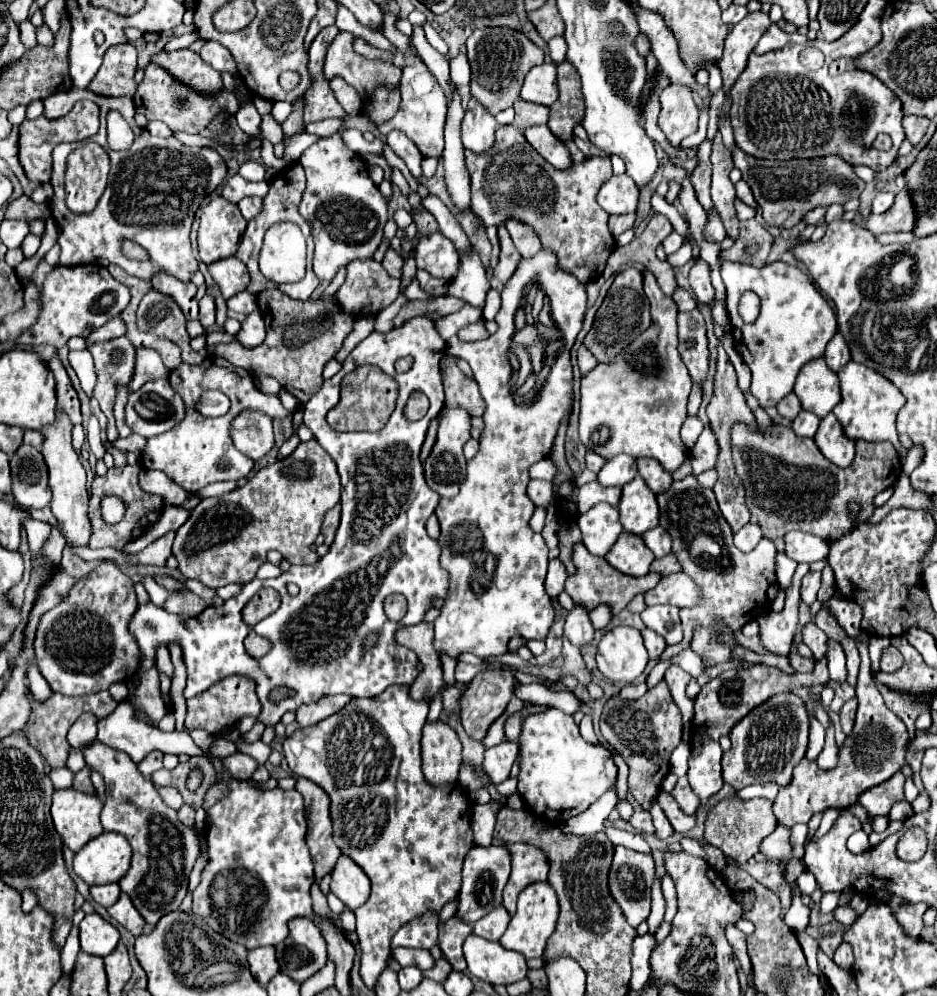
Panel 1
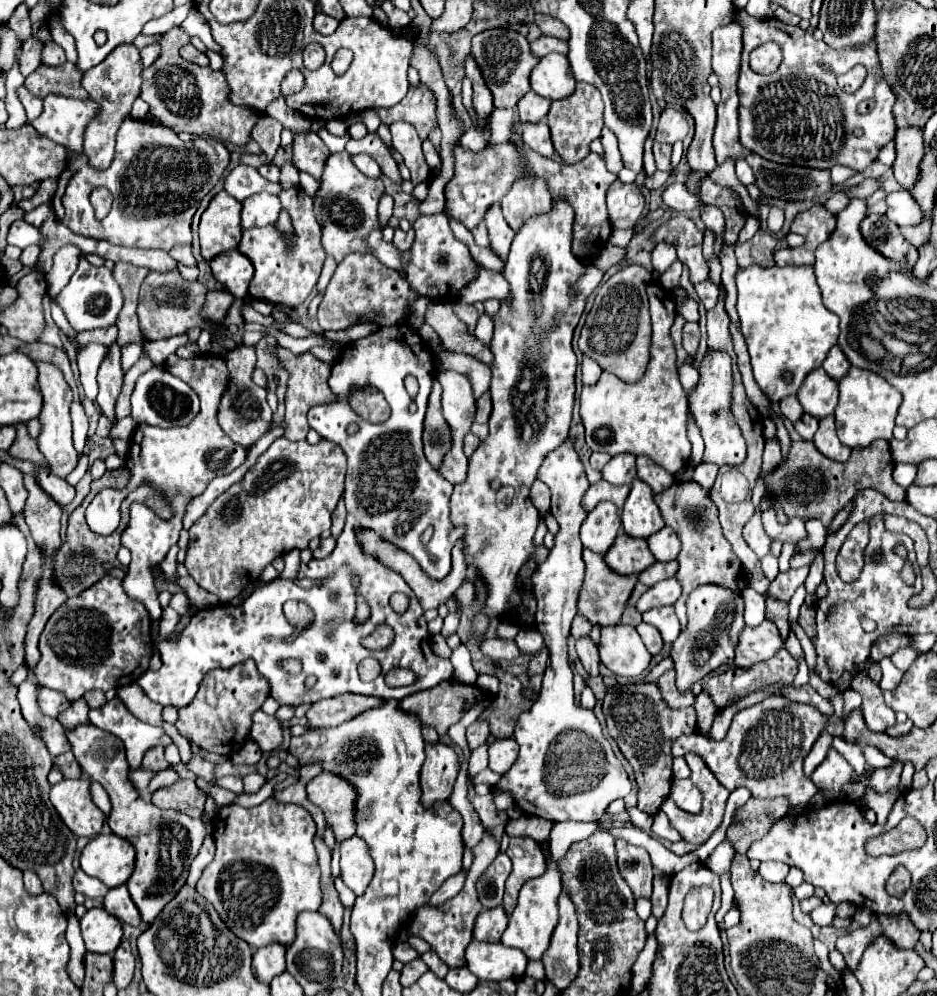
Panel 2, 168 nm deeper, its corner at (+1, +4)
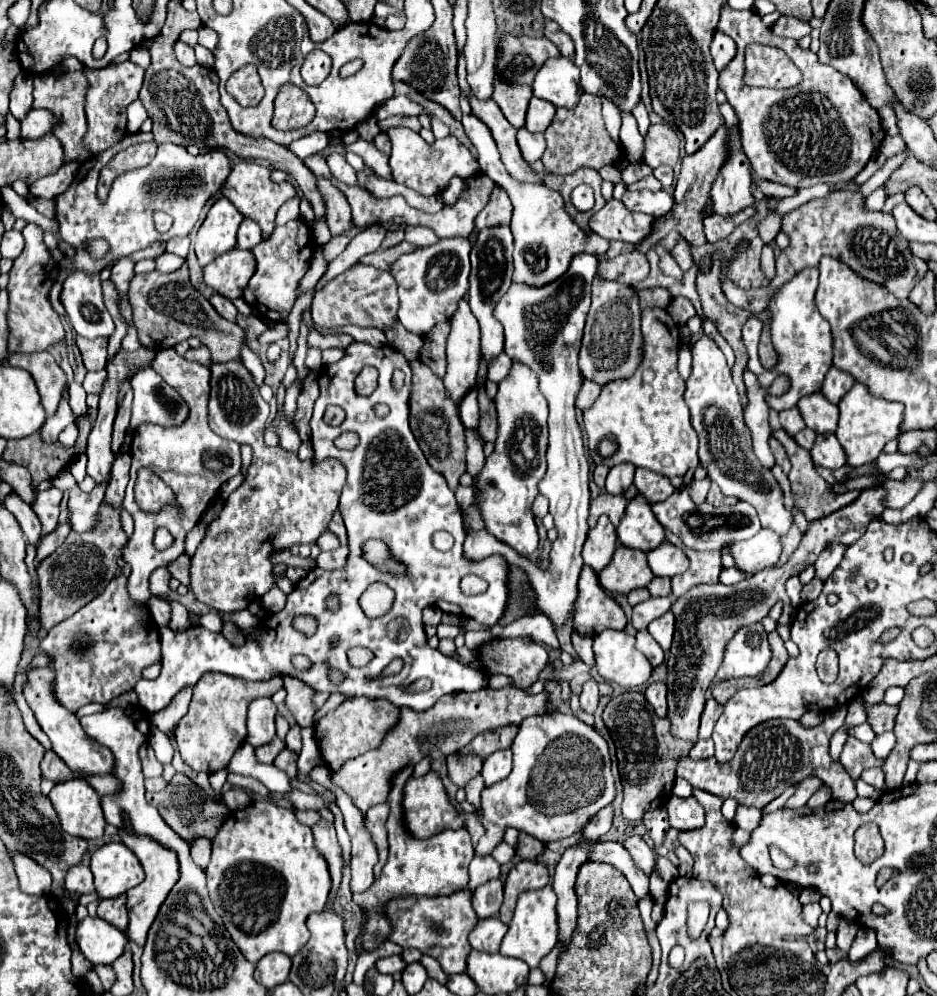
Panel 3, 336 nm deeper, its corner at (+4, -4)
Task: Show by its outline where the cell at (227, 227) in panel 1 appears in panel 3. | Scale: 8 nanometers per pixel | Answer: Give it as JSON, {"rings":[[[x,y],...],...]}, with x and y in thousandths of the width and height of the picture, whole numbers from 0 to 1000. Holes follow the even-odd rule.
{"rings":[[[239,198],[224,208],[216,228],[211,230],[207,248],[216,268],[228,262],[228,258],[243,254],[252,248],[252,232],[258,220],[260,218],[252,212],[252,208]]]}

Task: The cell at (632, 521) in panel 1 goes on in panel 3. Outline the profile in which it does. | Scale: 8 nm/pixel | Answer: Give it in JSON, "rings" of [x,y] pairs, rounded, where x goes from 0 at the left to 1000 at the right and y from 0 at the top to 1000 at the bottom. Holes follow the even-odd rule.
{"rings":[[[681,495],[674,503],[670,503],[668,515],[660,527],[660,541],[666,549],[694,553],[709,543],[711,531],[698,521],[694,505]]]}

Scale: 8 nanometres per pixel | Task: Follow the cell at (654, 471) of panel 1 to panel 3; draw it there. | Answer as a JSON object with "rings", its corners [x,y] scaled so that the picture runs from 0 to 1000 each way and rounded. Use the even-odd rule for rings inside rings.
{"rings":[[[685,469],[679,471],[677,487],[681,489],[681,493],[689,499],[689,503],[694,507],[702,505],[702,503],[709,503],[719,495],[719,489],[715,487],[715,483],[709,477],[700,477],[698,473],[685,471]]]}

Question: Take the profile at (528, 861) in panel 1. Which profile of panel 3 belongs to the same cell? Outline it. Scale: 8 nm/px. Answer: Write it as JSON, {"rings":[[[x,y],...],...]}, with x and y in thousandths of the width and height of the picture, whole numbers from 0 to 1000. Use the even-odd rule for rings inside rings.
{"rings":[[[553,864],[540,883],[538,889],[538,907],[534,911],[534,925],[544,927],[551,911],[551,903],[555,897],[566,895],[566,893],[576,893],[587,885],[585,872],[581,866],[574,864]]]}

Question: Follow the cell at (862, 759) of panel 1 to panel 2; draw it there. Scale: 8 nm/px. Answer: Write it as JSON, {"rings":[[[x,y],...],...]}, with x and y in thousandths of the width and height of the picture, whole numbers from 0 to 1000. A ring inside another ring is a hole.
{"rings":[[[912,678],[906,692],[912,692],[921,700],[919,712],[930,734],[945,734],[947,730],[955,728],[955,714],[945,708],[938,688],[934,688],[927,678]]]}

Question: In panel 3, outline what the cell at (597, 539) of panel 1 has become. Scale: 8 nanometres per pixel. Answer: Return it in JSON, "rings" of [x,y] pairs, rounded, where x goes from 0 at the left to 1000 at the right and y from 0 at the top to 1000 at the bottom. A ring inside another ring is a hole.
{"rings":[[[642,517],[638,521],[638,527],[634,531],[630,531],[628,541],[623,545],[623,553],[621,553],[621,561],[625,567],[634,569],[638,575],[651,565],[655,553],[657,553],[657,529],[651,525],[651,521],[647,517]]]}

